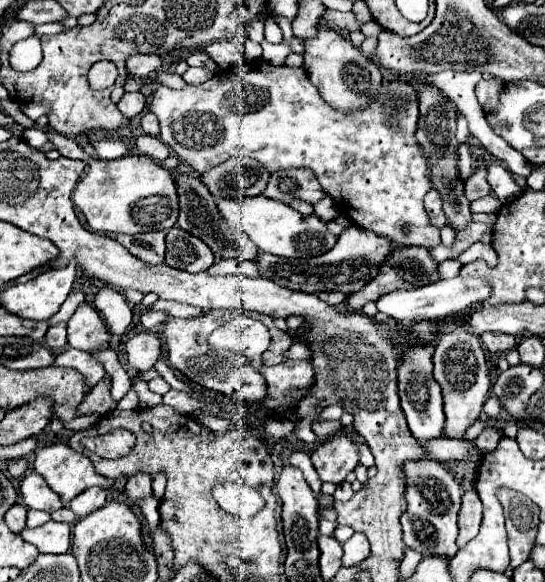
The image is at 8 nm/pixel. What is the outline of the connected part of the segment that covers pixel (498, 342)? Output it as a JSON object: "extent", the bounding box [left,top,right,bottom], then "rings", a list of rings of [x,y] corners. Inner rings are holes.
{"extent":[481,333,517,353],"rings":[[[481,333],[481,343],[487,351],[507,353],[507,351],[515,349],[517,339],[515,339],[515,335],[505,335],[505,333]]]}

